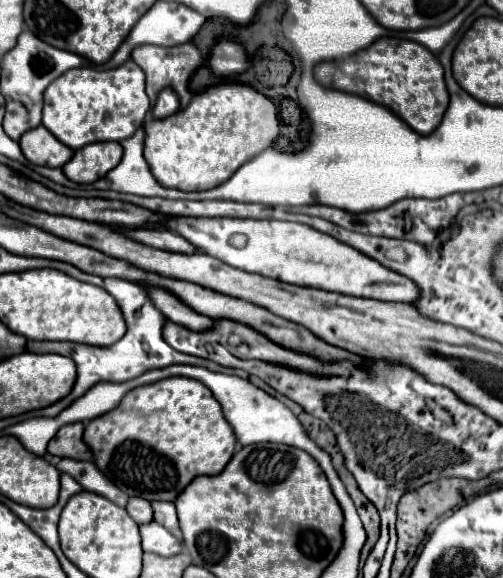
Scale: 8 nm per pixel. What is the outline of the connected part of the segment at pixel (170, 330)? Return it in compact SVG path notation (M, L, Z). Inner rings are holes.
M166 321L166 323L164 323L164 329L162 329L164 341L166 341L170 347L174 347L174 349L180 349L180 351L184 351L184 353L190 353L190 347L178 345L178 329L176 329L176 327L178 327L178 325L172 323L172 321Z

